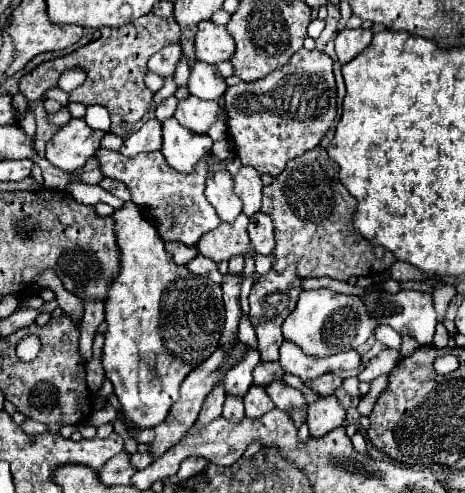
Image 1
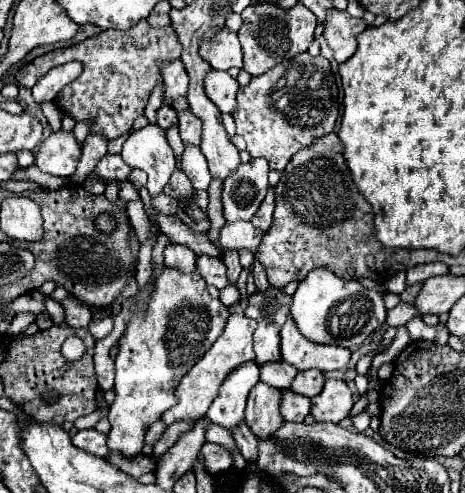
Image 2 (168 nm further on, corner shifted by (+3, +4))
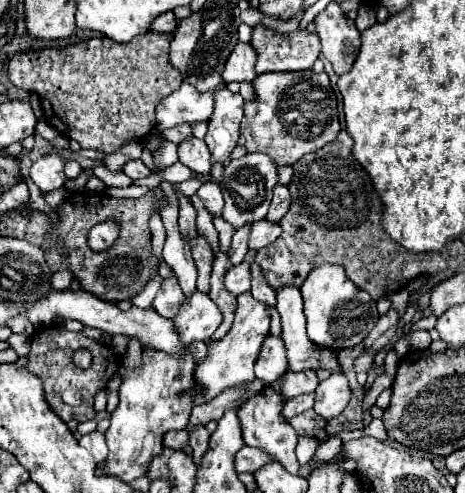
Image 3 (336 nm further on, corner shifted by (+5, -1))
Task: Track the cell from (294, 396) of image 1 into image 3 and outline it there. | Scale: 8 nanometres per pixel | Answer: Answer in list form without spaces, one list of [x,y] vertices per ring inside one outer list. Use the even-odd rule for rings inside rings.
[[[314,409],[300,413],[298,417],[294,417],[294,421],[290,421],[290,425],[296,429],[298,435],[308,435],[308,437],[316,437],[322,429],[326,429],[328,421],[322,419]]]

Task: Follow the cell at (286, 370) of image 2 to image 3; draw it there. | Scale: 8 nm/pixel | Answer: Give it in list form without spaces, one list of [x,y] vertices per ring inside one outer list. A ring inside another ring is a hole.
[[[306,369],[302,373],[286,373],[284,381],[282,381],[282,395],[286,399],[296,397],[296,395],[306,395],[306,393],[314,393],[318,387],[318,377],[316,371]]]

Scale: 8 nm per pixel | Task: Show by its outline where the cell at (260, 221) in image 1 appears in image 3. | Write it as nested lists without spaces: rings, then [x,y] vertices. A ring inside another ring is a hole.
[[[278,183],[278,185],[274,187],[274,197],[272,197],[272,203],[270,203],[270,209],[268,209],[266,219],[278,223],[278,221],[286,215],[286,211],[290,209],[290,201],[292,201],[292,199],[290,199],[288,187]]]

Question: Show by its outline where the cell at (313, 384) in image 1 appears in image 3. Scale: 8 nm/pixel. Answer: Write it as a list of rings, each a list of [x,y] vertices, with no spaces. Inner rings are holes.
[[[306,395],[306,397],[292,397],[286,401],[284,409],[282,409],[282,417],[286,423],[290,423],[290,419],[294,419],[296,415],[312,409],[314,405],[314,395]]]

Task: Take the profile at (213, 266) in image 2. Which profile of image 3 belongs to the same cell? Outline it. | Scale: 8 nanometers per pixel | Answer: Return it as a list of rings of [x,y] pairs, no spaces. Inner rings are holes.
[[[240,263],[240,265],[234,265],[226,277],[224,277],[224,285],[226,289],[232,293],[232,295],[242,295],[246,291],[250,291],[250,265],[248,263]]]

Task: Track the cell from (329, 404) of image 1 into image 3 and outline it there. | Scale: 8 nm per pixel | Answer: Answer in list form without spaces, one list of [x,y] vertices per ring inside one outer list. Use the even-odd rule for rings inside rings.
[[[336,371],[328,379],[320,381],[320,385],[316,389],[314,411],[330,421],[344,411],[344,407],[350,401],[350,395],[352,395],[352,391],[350,391],[346,375],[342,371]]]

